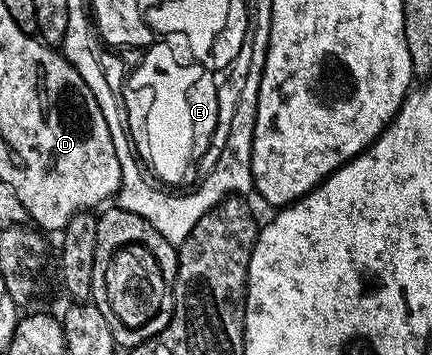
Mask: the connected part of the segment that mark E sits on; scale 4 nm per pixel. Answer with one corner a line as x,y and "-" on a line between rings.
163,45
163,47
155,47
151,53
141,53
141,69
139,69
139,72
135,75
127,75
124,77
123,81
121,81
121,85
119,85
121,97
117,97
117,101
121,101
121,106
119,106
121,109
121,117
123,118
125,129
127,130
127,136
131,142
131,152
141,173
141,181
145,181
145,185
149,185
149,189
153,189
154,191
165,191
176,195
188,195
191,191
195,191
199,188
205,181
205,177
198,175
197,165
201,165
203,159
209,155
209,151
211,151
209,145
211,145
213,137
217,135
215,131
221,129
221,91
223,91
223,87
227,85
227,81
223,81
223,73
229,73
229,71
227,71
227,67
207,67
203,61
197,61
197,63
191,63
191,65
189,65
189,63
183,59
183,63
181,63
181,55
183,55
183,53
179,51
177,45
171,47
171,49

